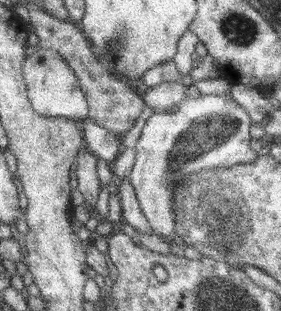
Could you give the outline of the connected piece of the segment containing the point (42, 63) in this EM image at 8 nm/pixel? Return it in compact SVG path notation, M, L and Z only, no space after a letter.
M38 46L34 53L24 59L22 75L26 83L27 97L38 114L75 121L82 121L89 116L87 98L79 86L77 77L55 50Z

